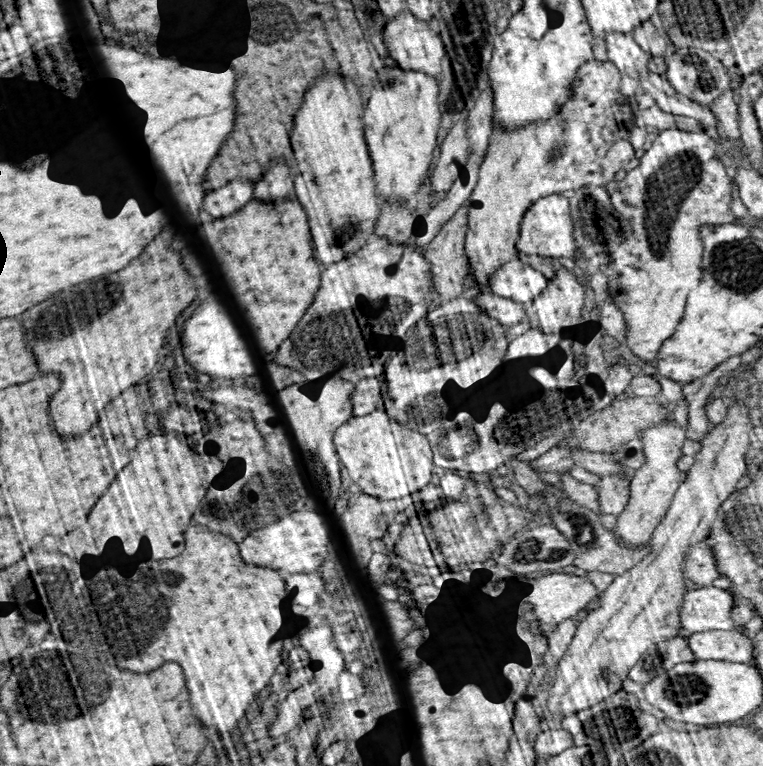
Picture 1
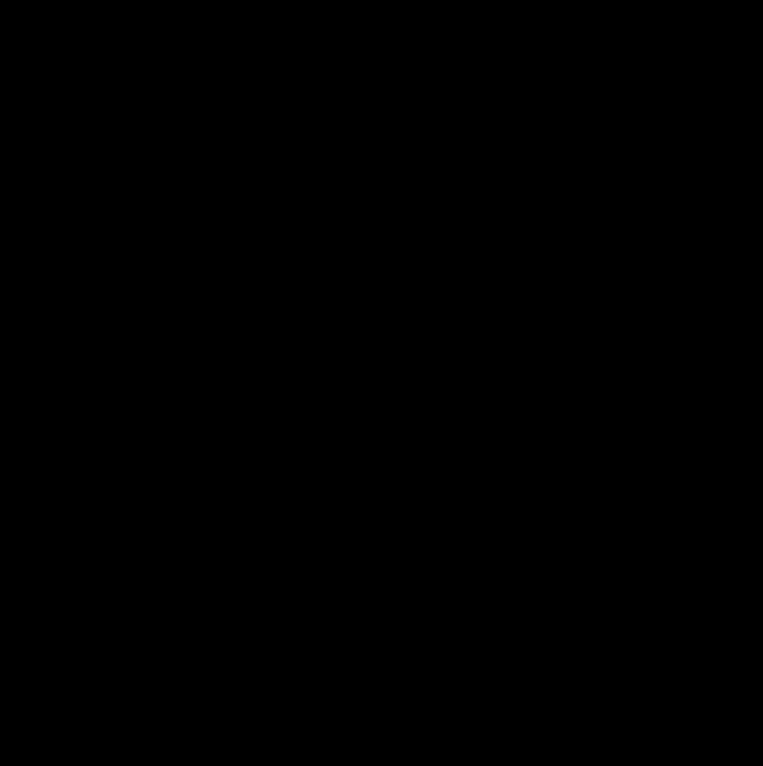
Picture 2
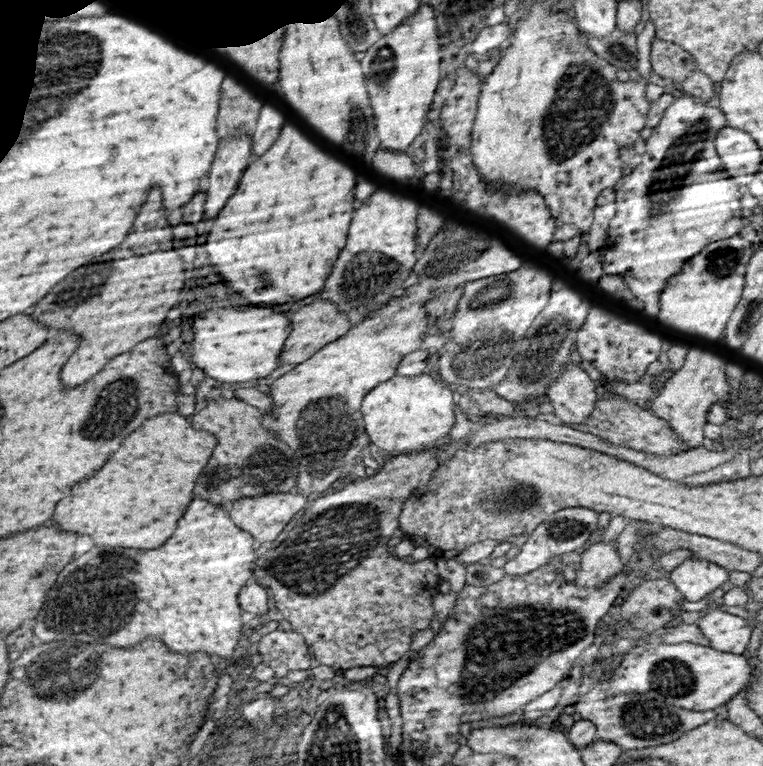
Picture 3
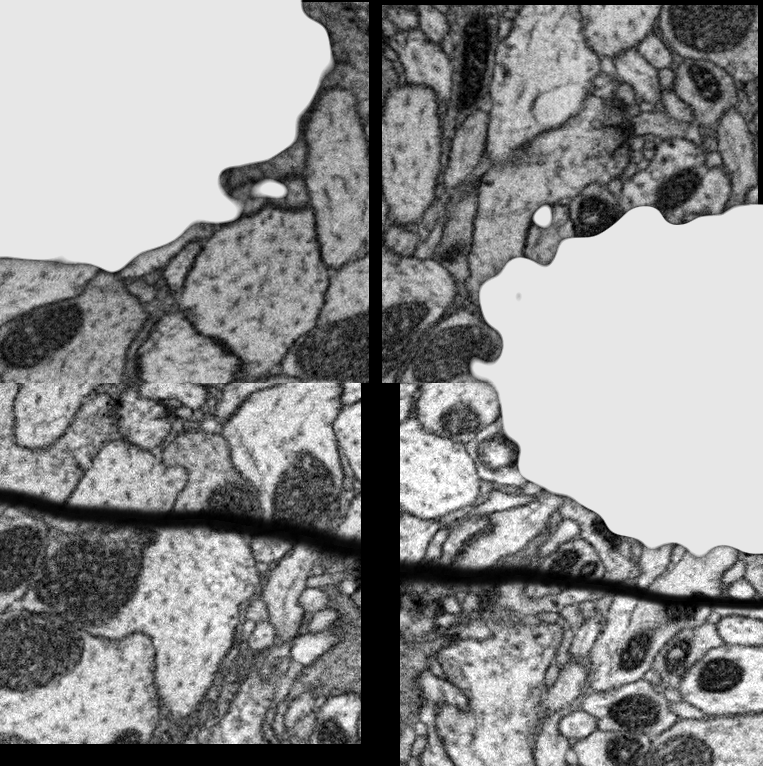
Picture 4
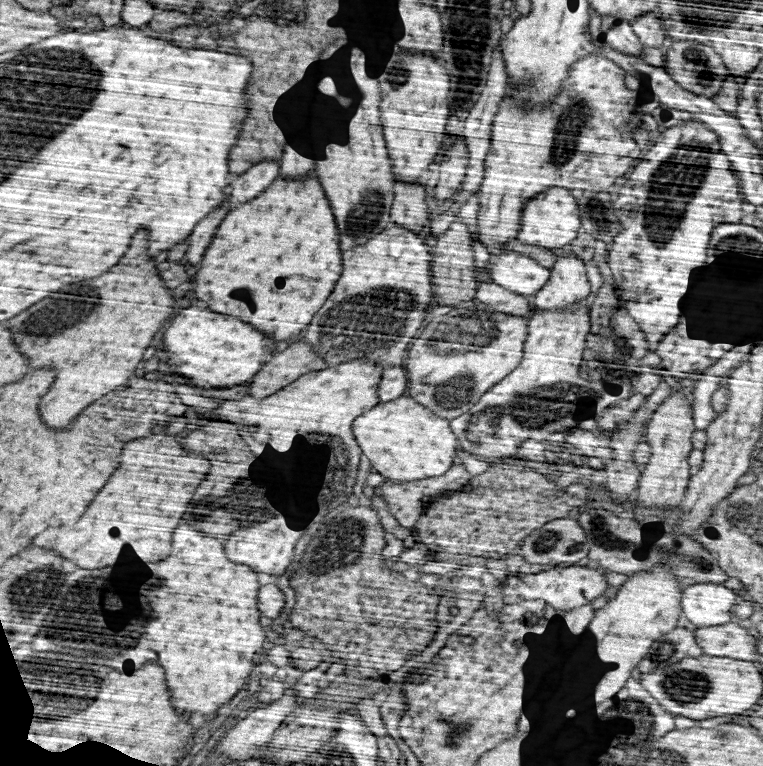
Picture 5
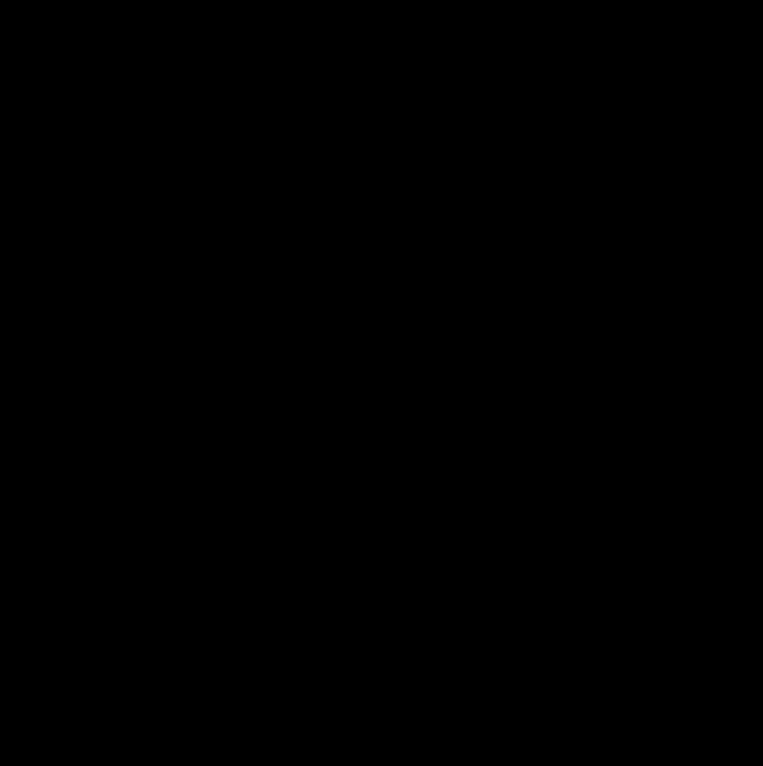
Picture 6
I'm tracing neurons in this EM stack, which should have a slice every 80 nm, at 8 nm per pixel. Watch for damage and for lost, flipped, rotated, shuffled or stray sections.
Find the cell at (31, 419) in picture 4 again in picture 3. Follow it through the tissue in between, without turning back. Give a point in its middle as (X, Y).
(114, 313)

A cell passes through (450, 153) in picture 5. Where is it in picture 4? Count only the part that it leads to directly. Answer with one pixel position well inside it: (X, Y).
(468, 142)

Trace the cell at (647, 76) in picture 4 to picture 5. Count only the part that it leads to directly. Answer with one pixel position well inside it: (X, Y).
(614, 32)

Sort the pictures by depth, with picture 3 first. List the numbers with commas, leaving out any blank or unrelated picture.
3, 5, 1, 4

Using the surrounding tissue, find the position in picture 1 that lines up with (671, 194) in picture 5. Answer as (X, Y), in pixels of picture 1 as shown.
(665, 197)

